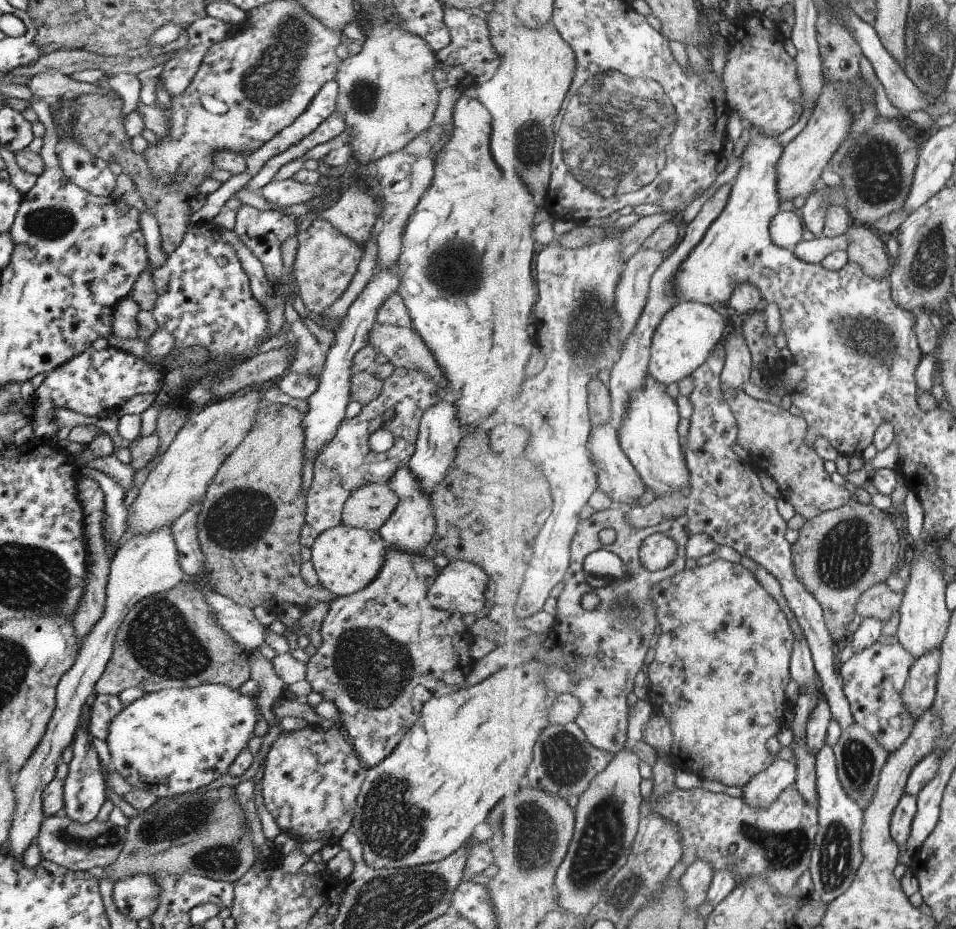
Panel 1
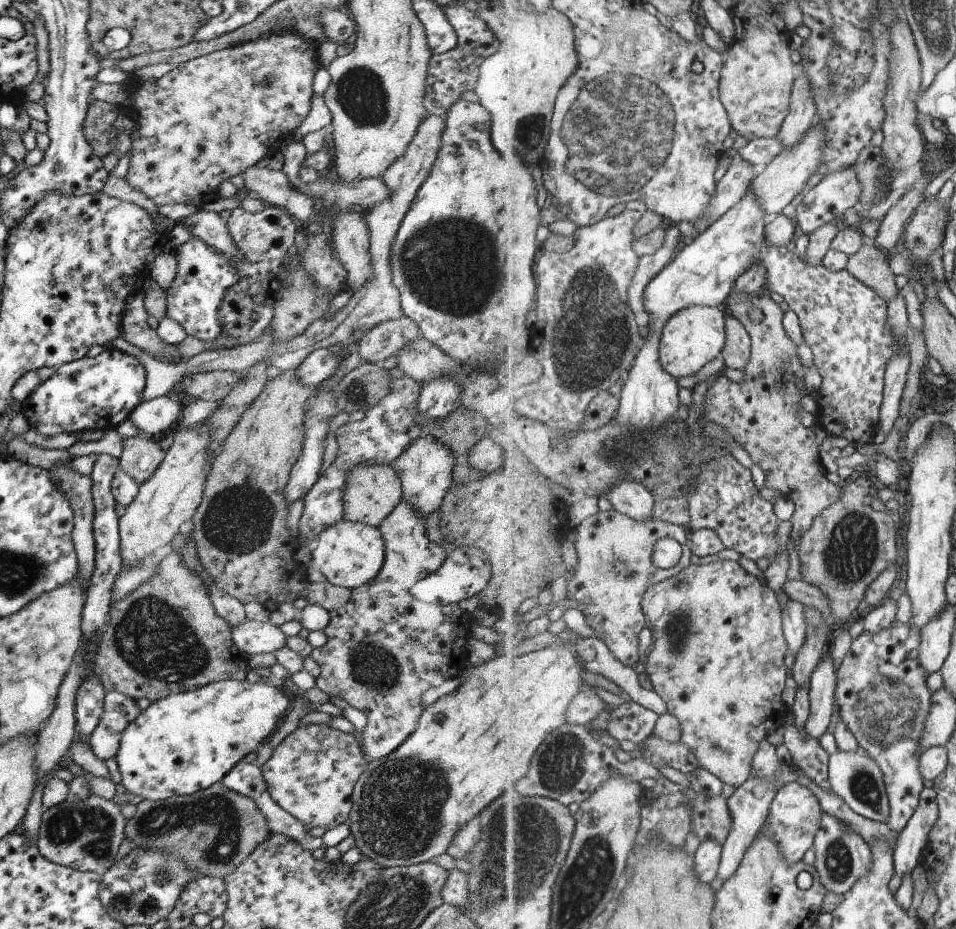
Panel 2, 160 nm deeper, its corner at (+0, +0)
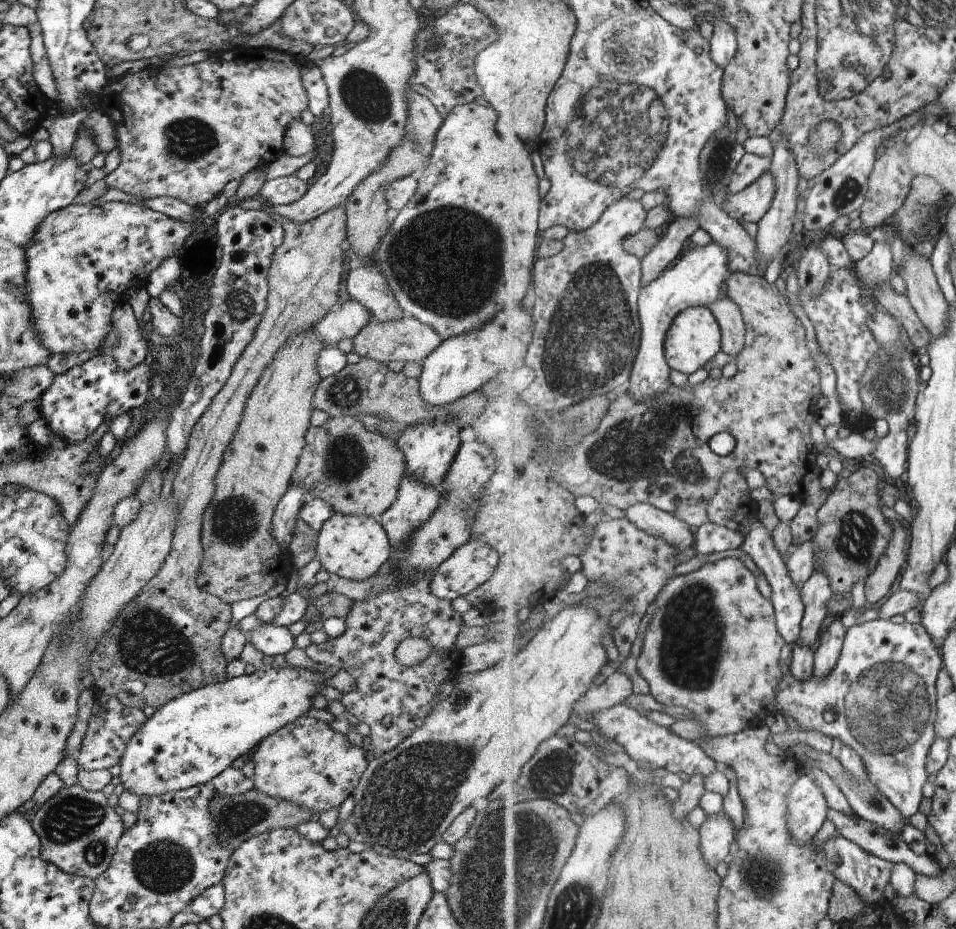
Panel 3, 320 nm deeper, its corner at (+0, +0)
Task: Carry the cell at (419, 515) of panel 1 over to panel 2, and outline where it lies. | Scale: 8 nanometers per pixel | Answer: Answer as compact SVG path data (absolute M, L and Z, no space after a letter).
M421 433L414 438L401 454L391 462L394 473L400 480L402 488L402 498L421 515L424 520L429 513L438 508L442 502L442 498L446 495L451 481L451 468L458 461L458 457L454 456L454 452L445 445L441 445L439 441L429 435Z

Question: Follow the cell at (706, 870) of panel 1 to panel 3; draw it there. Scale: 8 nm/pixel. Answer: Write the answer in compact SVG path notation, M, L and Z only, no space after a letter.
M723 811L706 816L699 827L701 844L706 859L715 867L721 860L727 861L727 854L736 842L738 828L734 820Z

